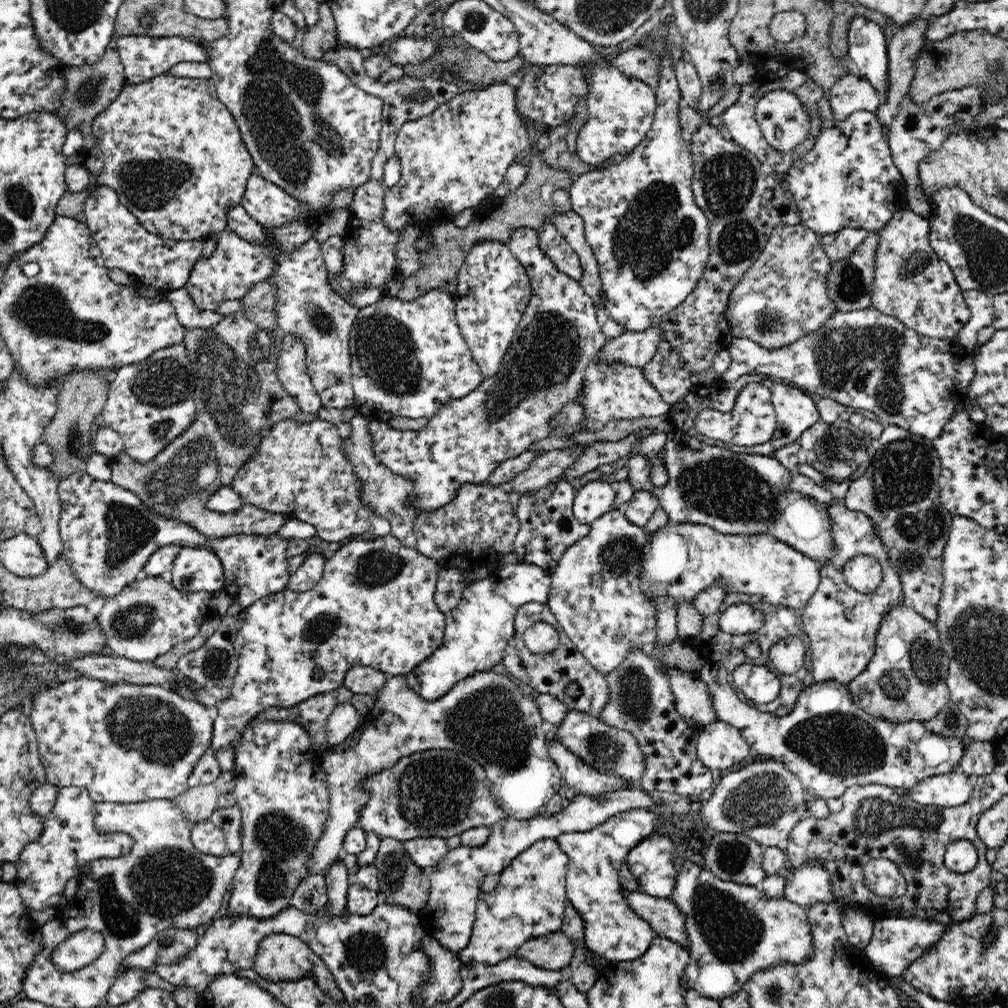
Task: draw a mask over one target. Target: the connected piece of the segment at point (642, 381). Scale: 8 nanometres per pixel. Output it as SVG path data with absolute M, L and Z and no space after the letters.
M597 357L590 360L590 364L586 364L582 374L582 386L576 399L582 407L582 420L578 429L590 432L602 430L607 422L613 420L660 416L671 409L671 405L660 396L657 388L646 380L642 368L621 360L606 362Z

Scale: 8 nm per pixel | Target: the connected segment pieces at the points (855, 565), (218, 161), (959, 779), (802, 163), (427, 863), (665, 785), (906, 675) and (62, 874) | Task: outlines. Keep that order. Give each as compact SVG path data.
M858 556L850 560L843 570L846 582L863 593L872 593L882 580L881 565L870 556Z
M161 75L141 84L127 84L116 97L116 100L109 104L104 112L94 118L91 129L104 155L102 172L93 177L94 181L98 186L107 186L114 189L120 204L136 216L142 227L162 239L175 241L205 240L207 239L206 234L215 236L221 230L226 229L226 212L228 212L226 208L240 204L242 192L246 188L246 180L252 172L255 172L254 161L244 145L238 125L235 123L232 113L220 101L212 78L173 78L172 76Z
M955 770L920 780L908 792L923 805L960 806L970 798L973 783L972 776Z
M828 95L818 105L821 113L821 133L816 145L802 159L793 164L786 174L789 179L790 195L798 208L802 224L816 234L832 234L843 228L861 228L867 231L878 231L892 218L899 209L906 208L907 187L902 173L892 161L891 149L878 117L873 112L856 111L844 120L832 119Z
M436 836L403 841L403 845L414 864L425 871L436 866L449 851L447 839Z
M648 649L632 651L620 666L606 674L606 680L611 694L599 719L630 731L638 740L646 761L641 786L646 791L674 792L697 801L706 796L717 776L696 756L696 740L703 726L678 715L668 679L660 673L659 664L648 657Z
M902 600L892 604L882 617L874 637L874 654L866 668L846 682L846 689L854 705L874 718L896 724L925 723L950 701L946 682L950 659L941 647L940 632Z
M64 787L58 791L58 798L51 813L44 819L45 827L40 838L27 844L15 862L16 876L13 884L20 891L22 902L28 909L46 910L56 908L64 900L64 886L74 878L90 861L100 858L118 858L127 855L133 847L133 840L124 832L100 834L94 824L95 802L86 788Z

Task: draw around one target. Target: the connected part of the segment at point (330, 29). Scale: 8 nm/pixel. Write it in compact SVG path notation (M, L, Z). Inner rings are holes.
M321 3L320 20L316 26L307 28L301 42L302 52L306 57L323 58L326 52L339 47L338 27L329 3Z

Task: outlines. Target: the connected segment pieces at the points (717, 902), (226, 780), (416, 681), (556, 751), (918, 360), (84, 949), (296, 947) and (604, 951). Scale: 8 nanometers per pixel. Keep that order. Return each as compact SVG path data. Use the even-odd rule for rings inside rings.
M688 861L679 869L671 898L686 915L685 931L689 938L689 961L686 965L684 978L682 978L682 988L684 988L684 990L694 989L694 991L698 992L702 997L722 1000L733 996L740 990L743 990L746 987L746 984L750 982L750 978L752 978L752 976L756 976L756 973L758 972L768 972L771 968L776 968L776 965L784 963L800 966L802 963L809 961L814 956L813 936L811 935L807 909L801 907L799 904L790 902L785 896L770 898L755 886L722 880L702 864L694 864L694 862Z
M222 771L220 777L210 784L188 787L186 792L175 797L174 802L182 809L184 816L190 821L202 822L210 818L217 809L218 797L224 793L232 793L234 779L229 771Z
M520 562L503 566L496 574L489 574L485 579L470 583L462 593L460 604L450 613L445 614L446 625L440 648L436 648L426 660L422 660L412 672L405 675L408 686L422 698L436 700L466 676L472 676L474 672L492 670L493 666L503 662L503 651L515 636L514 616L518 607L532 601L546 603L550 594L550 584L550 573L541 570L538 566Z
M557 736L547 742L548 753L558 766L564 782L575 790L577 794L589 794L600 796L604 792L614 792L618 788L628 786L630 781L622 779L618 775L602 774L594 771L584 761L570 752L566 745Z
M873 306L868 307L867 309L851 310L850 312L836 311L824 323L824 326L821 329L814 331L810 336L806 336L806 338L793 342L787 347L764 349L750 339L733 338L728 346L728 352L730 353L732 362L730 368L721 374L720 380L732 382L745 374L760 373L766 375L768 378L780 380L781 382L790 384L792 387L802 389L813 397L832 398L844 406L850 406L852 409L868 409L877 416L878 421L881 424L899 426L907 431L911 431L912 434L922 436L931 441L936 440L942 434L945 424L955 415L958 406L967 402L969 399L969 386L976 375L974 364L975 356L972 355L971 349L960 345L960 343L956 342L955 338L939 339L918 334L918 332L906 327L906 325L902 324L898 319L895 319L893 316L882 314Z
M84 928L64 938L52 950L50 960L59 972L76 972L92 964L104 949L104 936L92 928Z
M282 933L265 936L260 941L253 970L262 976L262 979L268 981L298 981L303 977L312 977L318 988L326 992L328 996L336 1001L345 1001L345 997L336 985L334 976L331 976L328 971L326 963L297 936Z
M630 808L610 816L606 822L588 832L571 832L555 838L569 858L565 897L584 919L585 945L608 961L636 960L657 936L650 924L630 908L618 874L630 848L658 830L658 820L660 818L655 811Z

